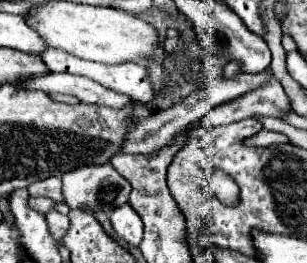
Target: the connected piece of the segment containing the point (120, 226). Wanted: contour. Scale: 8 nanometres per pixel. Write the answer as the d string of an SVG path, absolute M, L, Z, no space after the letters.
M130 205L118 207L118 211L112 211L110 221L112 221L112 227L120 239L124 239L126 243L130 243L134 247L140 247L142 219L138 217L138 213Z

